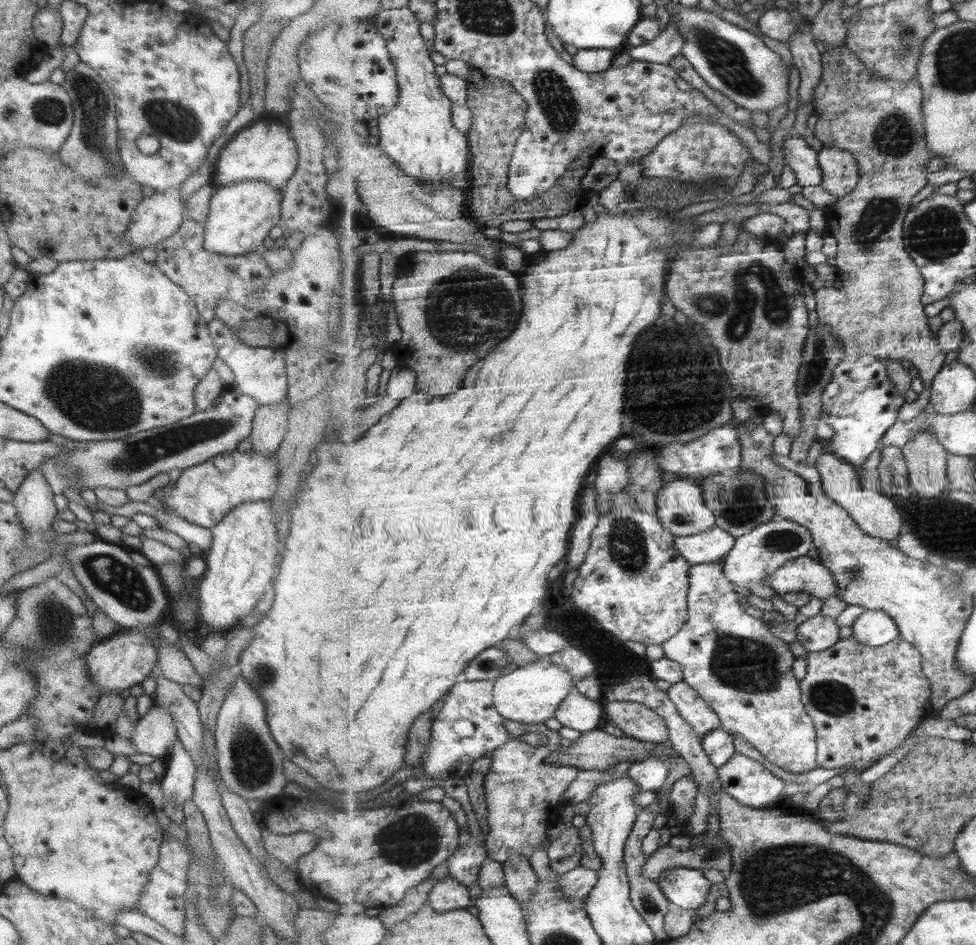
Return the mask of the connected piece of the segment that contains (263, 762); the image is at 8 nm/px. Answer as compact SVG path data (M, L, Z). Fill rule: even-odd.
M240 675L235 679L233 688L227 693L217 712L213 735L218 776L229 792L245 800L266 800L282 793L288 782L281 766L285 760L283 752L271 738L261 699Z

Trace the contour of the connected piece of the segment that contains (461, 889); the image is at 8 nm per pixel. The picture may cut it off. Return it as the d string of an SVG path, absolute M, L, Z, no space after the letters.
M446 877L433 886L428 894L427 903L440 913L465 909L471 904L469 887L461 884L456 878Z

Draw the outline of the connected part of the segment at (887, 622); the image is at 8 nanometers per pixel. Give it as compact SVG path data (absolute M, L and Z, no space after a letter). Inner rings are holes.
M865 610L851 627L859 642L873 648L885 646L900 636L894 618L884 610Z

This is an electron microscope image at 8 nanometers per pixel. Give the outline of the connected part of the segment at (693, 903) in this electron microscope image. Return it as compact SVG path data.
M683 867L668 870L662 874L659 882L663 894L674 907L695 911L709 898L711 884L701 870Z

